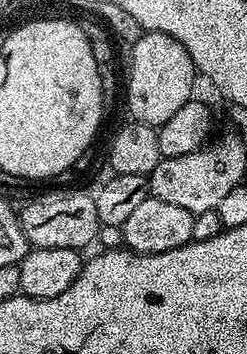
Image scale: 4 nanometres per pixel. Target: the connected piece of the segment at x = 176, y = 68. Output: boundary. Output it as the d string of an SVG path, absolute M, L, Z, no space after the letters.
M142 32L142 35L131 45L133 54L129 57L129 113L134 122L143 125L159 127L183 107L194 96L193 80L198 80L199 74L194 68L191 55L183 47L183 43L177 42L171 35Z

